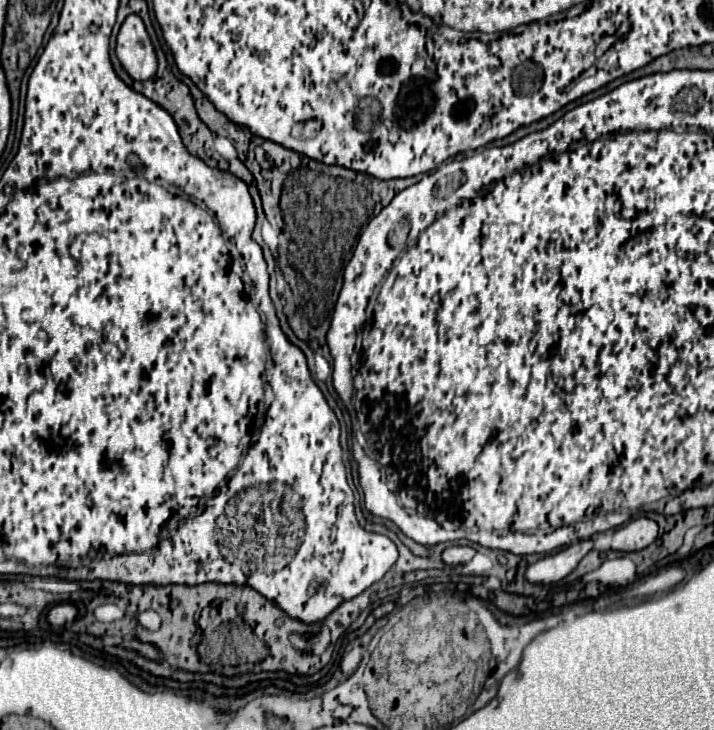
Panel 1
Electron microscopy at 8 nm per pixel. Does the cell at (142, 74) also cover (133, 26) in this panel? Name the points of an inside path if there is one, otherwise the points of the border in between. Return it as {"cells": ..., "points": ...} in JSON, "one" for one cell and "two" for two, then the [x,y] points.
{"cells":"one","points":[[131,50]]}

